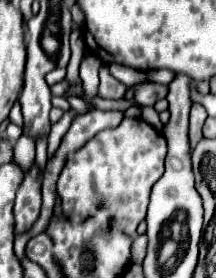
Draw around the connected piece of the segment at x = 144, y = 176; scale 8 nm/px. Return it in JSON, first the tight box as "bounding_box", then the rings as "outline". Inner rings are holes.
{"bounding_box":[56,119,164,235],"outline":[[[122,119],[114,129],[94,135],[84,147],[70,153],[56,181],[64,215],[70,221],[84,221],[104,213],[104,225],[132,235],[146,215],[152,185],[164,173],[164,137],[144,119]]]}

